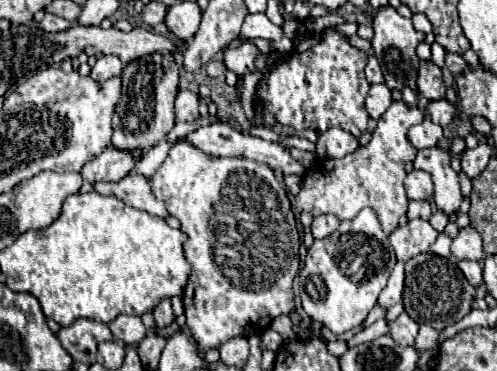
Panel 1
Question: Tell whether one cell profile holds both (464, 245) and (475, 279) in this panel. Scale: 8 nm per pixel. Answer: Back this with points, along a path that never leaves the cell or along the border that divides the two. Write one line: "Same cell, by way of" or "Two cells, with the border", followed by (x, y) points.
Two cells, with the border (456, 261), (462, 259), (469, 259), (479, 261), (482, 263)

